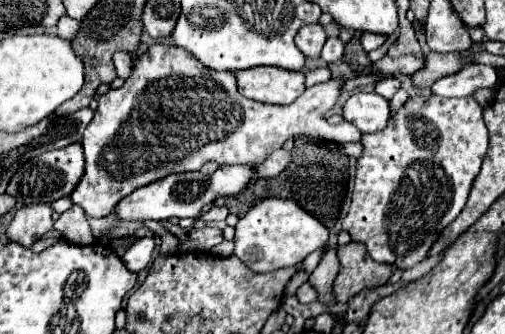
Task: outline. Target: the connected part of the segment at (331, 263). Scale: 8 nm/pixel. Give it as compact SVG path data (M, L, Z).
M328 248L322 256L322 262L316 266L316 270L310 274L310 284L318 290L318 300L326 304L334 304L332 298L332 282L338 274L338 258L336 258L336 248Z

